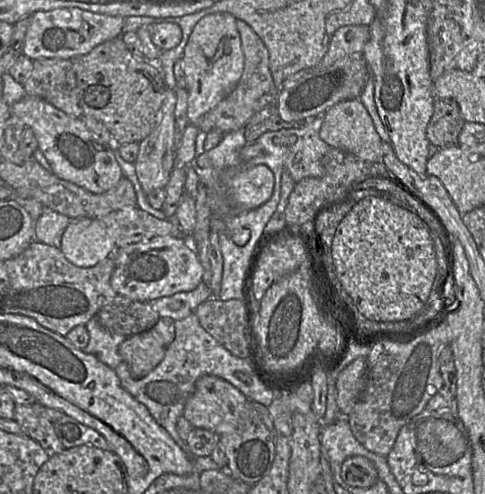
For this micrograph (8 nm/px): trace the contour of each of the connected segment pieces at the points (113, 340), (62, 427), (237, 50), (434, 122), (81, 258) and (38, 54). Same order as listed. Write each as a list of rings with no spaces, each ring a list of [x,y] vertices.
[[[97,315],[93,316],[84,326],[89,334],[89,342],[82,350],[83,352],[94,355],[111,369],[123,362],[118,348],[127,337],[112,333],[102,327]]]
[[[66,414],[53,422],[53,428],[65,449],[91,445],[102,450],[111,451],[106,439],[99,432]]]
[[[228,12],[206,15],[195,25],[182,57],[186,78],[189,123],[198,127],[201,117],[221,102],[238,84],[245,64],[237,19]]]
[[[436,99],[433,115],[426,128],[427,139],[436,149],[459,145],[459,134],[464,122],[456,102]]]
[[[80,218],[67,225],[59,249],[69,262],[86,268],[111,257],[116,246],[100,219]]]
[[[57,8],[50,11],[36,11],[29,16],[22,55],[31,60],[58,58],[71,60],[89,53],[99,44],[121,37],[124,19],[93,13],[80,8]]]

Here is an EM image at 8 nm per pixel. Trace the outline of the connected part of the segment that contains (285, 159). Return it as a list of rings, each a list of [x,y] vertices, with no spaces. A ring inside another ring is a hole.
[[[323,114],[316,116],[311,120],[302,121],[306,121],[307,125],[298,129],[267,131],[260,135],[254,143],[261,145],[263,151],[262,156],[256,156],[249,161],[242,161],[241,163],[263,164],[268,166],[274,173],[275,182],[281,182],[281,174],[286,171],[289,172],[289,175],[295,184],[308,177],[323,178],[324,168],[322,166],[322,157],[330,148],[330,146],[319,136],[323,124]],[[281,135],[296,135],[297,142],[294,145],[275,144],[274,138]]]

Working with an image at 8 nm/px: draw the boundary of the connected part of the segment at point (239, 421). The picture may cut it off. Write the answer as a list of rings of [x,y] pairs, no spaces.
[[[213,375],[200,377],[186,402],[182,416],[194,428],[209,430],[218,436],[236,431],[248,423],[247,398],[232,384]]]

